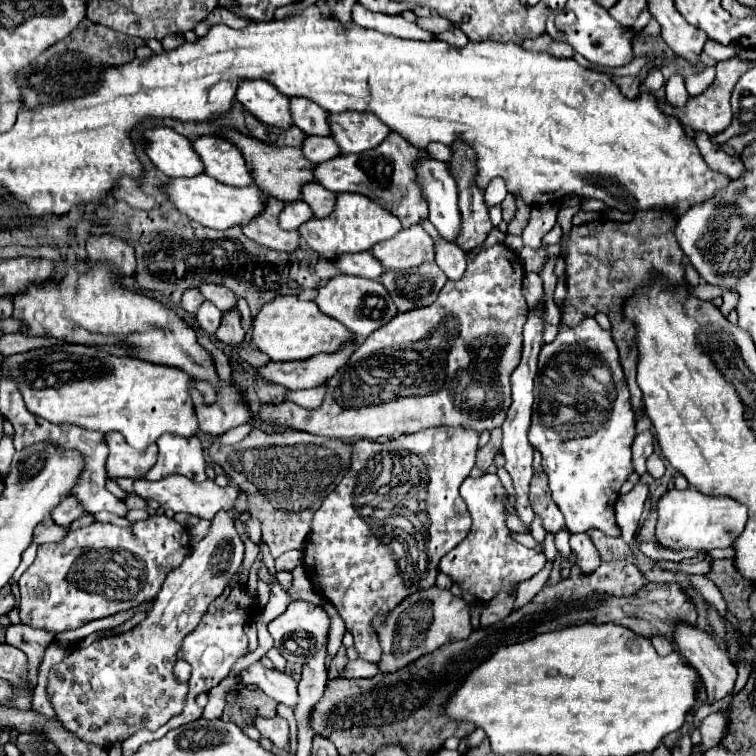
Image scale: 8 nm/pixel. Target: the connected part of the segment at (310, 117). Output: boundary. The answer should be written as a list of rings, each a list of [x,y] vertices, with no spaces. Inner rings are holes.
[[[289,97],[289,105],[291,105],[293,125],[305,131],[305,135],[329,135],[327,113],[319,109],[319,105],[297,97]]]

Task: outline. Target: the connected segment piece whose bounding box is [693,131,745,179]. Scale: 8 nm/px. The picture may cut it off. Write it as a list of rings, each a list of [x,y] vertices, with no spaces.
[[[695,131],[693,137],[695,137],[697,147],[701,149],[701,155],[707,157],[707,163],[709,163],[711,169],[725,173],[725,175],[729,175],[731,179],[739,179],[739,177],[745,173],[745,167],[743,167],[741,159],[723,153],[723,149],[719,149],[717,145],[711,143],[711,137],[709,137],[709,135]]]

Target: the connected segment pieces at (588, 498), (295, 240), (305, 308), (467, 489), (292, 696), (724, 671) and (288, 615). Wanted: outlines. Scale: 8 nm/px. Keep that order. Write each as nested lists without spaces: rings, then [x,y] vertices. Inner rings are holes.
[[[583,317],[575,329],[559,325],[559,333],[551,345],[543,345],[539,353],[539,371],[535,377],[533,421],[529,429],[531,445],[543,455],[543,469],[549,477],[553,501],[565,515],[571,533],[599,529],[606,535],[620,537],[615,520],[615,501],[627,475],[633,473],[631,443],[635,439],[635,415],[629,403],[629,391],[619,363],[617,347],[609,331],[603,331],[593,317]]]
[[[267,197],[267,209],[263,209],[263,213],[259,213],[259,217],[255,217],[255,221],[241,225],[243,233],[253,239],[259,245],[265,245],[269,249],[277,249],[277,251],[293,251],[301,245],[299,241],[299,233],[297,231],[283,231],[277,225],[277,215],[283,209],[283,201]]]
[[[295,295],[287,297],[275,297],[275,301],[269,301],[259,309],[259,313],[253,317],[253,345],[267,353],[273,361],[297,361],[307,359],[317,353],[331,353],[339,349],[345,341],[355,339],[355,335],[343,327],[333,317],[327,317],[319,311],[319,307],[313,301],[301,301]]]
[[[483,473],[481,477],[467,477],[461,483],[461,497],[467,503],[467,509],[473,517],[473,527],[469,537],[465,537],[457,547],[453,547],[441,561],[439,571],[453,577],[453,581],[461,583],[461,589],[471,591],[483,601],[489,601],[497,591],[505,589],[515,581],[531,579],[545,565],[545,555],[535,549],[527,549],[519,545],[507,527],[509,511],[503,503],[505,489],[497,475]]]
[[[253,663],[251,667],[243,669],[239,675],[239,683],[243,685],[257,685],[265,695],[275,699],[277,703],[283,703],[291,709],[295,709],[295,703],[299,703],[299,693],[297,693],[297,681],[281,671],[275,669],[265,669],[259,663]]]
[[[679,623],[675,629],[675,641],[683,657],[701,675],[709,701],[723,699],[733,691],[737,669],[729,661],[727,651],[723,651],[707,631]]]
[[[299,599],[299,601],[293,601],[283,615],[279,615],[277,619],[273,619],[269,623],[269,633],[271,633],[273,641],[275,641],[275,649],[279,649],[279,653],[289,663],[305,665],[307,657],[311,657],[311,653],[315,653],[315,649],[327,647],[329,623],[331,623],[331,619],[329,619],[329,615],[327,615],[327,611],[323,607]]]

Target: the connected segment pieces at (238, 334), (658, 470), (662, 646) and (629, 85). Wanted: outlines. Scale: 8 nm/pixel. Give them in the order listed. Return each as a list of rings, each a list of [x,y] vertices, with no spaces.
[[[233,309],[231,313],[223,313],[221,325],[215,335],[219,341],[231,343],[231,345],[239,345],[245,339],[245,331],[241,327],[241,315],[237,309]]]
[[[651,455],[647,459],[647,473],[653,477],[653,479],[661,479],[663,473],[665,473],[665,465],[663,461],[657,457],[657,455]]]
[[[653,635],[653,637],[651,637],[651,643],[653,643],[653,647],[655,647],[655,651],[657,651],[659,655],[669,655],[669,653],[673,653],[671,643],[669,643],[667,639],[659,637],[659,635]]]
[[[614,76],[614,83],[619,85],[621,92],[627,97],[637,97],[640,94],[640,81],[634,76]]]

